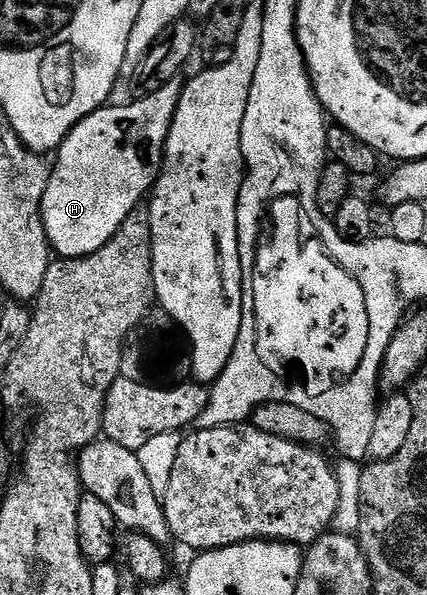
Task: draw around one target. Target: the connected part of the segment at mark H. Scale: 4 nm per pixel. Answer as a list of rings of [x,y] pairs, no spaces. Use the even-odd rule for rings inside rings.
[[[177,76],[158,92],[145,98],[128,100],[125,106],[105,104],[83,118],[64,137],[60,149],[55,151],[56,163],[51,163],[46,192],[40,205],[48,245],[55,253],[57,250],[60,258],[81,258],[98,252],[98,248],[105,246],[114,232],[118,232],[126,216],[133,214],[145,201],[146,195],[160,176],[160,167],[164,165],[164,145],[184,84],[185,79]]]

